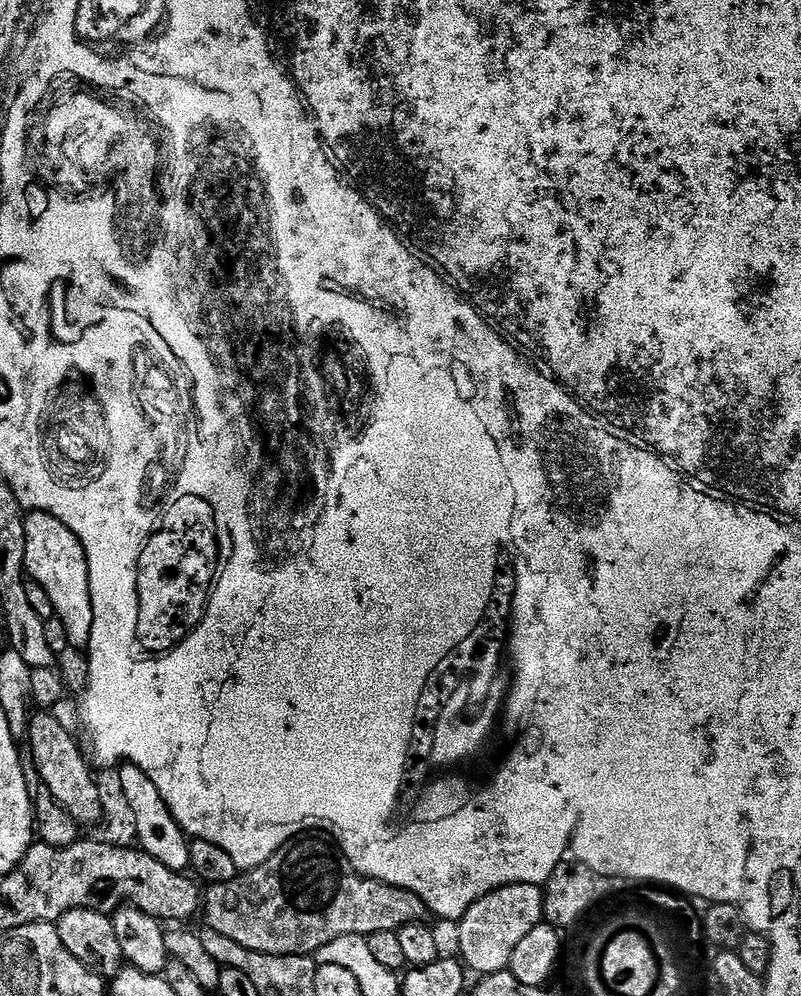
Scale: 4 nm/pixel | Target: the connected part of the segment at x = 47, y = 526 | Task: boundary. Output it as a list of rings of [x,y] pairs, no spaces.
[[[45,512],[27,513],[26,526],[26,562],[27,575],[37,580],[50,594],[50,602],[60,619],[66,638],[73,649],[87,649],[90,642],[90,630],[94,626],[94,606],[90,594],[90,570],[82,542],[78,542],[76,533],[70,530],[54,514]]]

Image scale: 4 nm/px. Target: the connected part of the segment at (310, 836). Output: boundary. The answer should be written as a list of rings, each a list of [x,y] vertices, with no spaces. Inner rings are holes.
[[[305,830],[287,840],[274,855],[262,862],[262,866],[247,869],[230,882],[211,885],[202,896],[202,920],[208,923],[205,925],[222,934],[222,938],[231,938],[238,946],[246,946],[246,950],[271,956],[312,956],[343,936],[367,938],[382,930],[399,932],[402,926],[423,921],[429,915],[428,907],[418,894],[361,875],[341,848],[316,836],[319,835],[315,831]]]

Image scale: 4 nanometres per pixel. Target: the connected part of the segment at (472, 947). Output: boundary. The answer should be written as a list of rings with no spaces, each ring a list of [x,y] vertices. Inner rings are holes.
[[[507,884],[502,886],[498,890],[494,890],[490,894],[486,894],[482,898],[478,898],[478,902],[474,902],[474,906],[470,906],[470,910],[466,910],[466,914],[458,922],[458,928],[460,928],[460,953],[458,953],[459,959],[462,961],[465,969],[469,973],[480,972],[481,977],[489,976],[495,972],[507,972],[508,963],[510,958],[514,958],[514,950],[517,949],[519,943],[522,942],[522,938],[526,938],[526,934],[530,934],[530,930],[534,930],[534,926],[538,926],[544,920],[544,889],[539,884]]]

